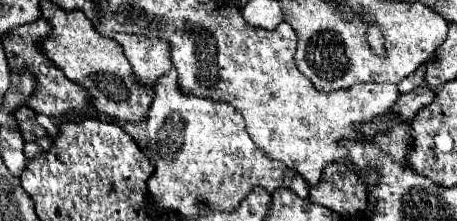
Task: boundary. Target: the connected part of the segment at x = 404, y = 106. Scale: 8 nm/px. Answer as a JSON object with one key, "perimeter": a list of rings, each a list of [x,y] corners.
{"perimeter":[[[418,86],[418,88],[414,88],[408,94],[400,94],[398,96],[400,100],[396,100],[394,110],[402,112],[402,116],[408,116],[408,120],[410,120],[410,118],[414,118],[418,114],[418,110],[422,110],[424,106],[430,106],[430,102],[434,100],[434,96],[436,96],[434,88],[430,88],[430,86]]]}

